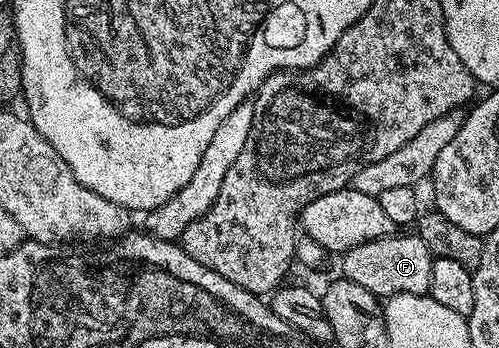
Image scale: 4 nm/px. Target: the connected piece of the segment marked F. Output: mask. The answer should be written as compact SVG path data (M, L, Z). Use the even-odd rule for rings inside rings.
M400 231L391 237L358 243L358 247L343 253L343 276L358 283L358 287L366 287L366 291L381 299L397 297L400 293L425 295L430 287L432 259L431 251L420 237L408 231Z

